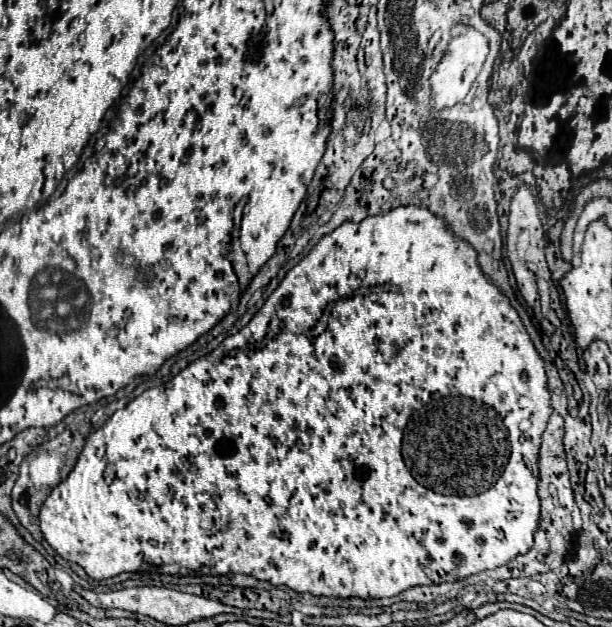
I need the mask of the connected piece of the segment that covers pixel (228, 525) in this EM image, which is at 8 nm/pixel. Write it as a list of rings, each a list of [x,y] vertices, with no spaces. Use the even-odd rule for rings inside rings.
[[[419,206],[395,208],[395,210],[387,212],[387,214],[367,216],[365,220],[361,220],[357,224],[355,222],[343,222],[335,232],[323,236],[319,240],[319,244],[295,268],[291,268],[287,272],[287,276],[281,280],[277,290],[269,296],[269,300],[251,318],[251,322],[247,326],[243,327],[236,334],[225,338],[211,354],[191,362],[173,380],[169,380],[169,382],[165,382],[161,386],[155,386],[155,388],[147,388],[143,394],[133,398],[125,408],[115,412],[107,420],[105,426],[101,426],[97,432],[93,432],[87,438],[85,448],[83,448],[75,468],[71,470],[71,474],[59,486],[55,486],[53,492],[49,494],[49,498],[45,500],[45,504],[41,508],[41,514],[39,514],[41,532],[43,532],[45,540],[51,544],[51,548],[57,554],[61,554],[69,562],[77,562],[93,580],[113,578],[113,576],[117,576],[121,572],[183,572],[183,574],[191,574],[191,570],[199,572],[201,568],[209,568],[209,572],[215,574],[215,576],[241,572],[241,574],[249,574],[253,578],[271,582],[275,586],[287,586],[287,588],[291,588],[295,592],[309,592],[309,594],[315,594],[315,596],[331,596],[331,598],[353,598],[353,596],[357,596],[357,598],[389,598],[389,596],[397,596],[399,592],[403,592],[407,588],[413,588],[413,586],[429,586],[429,584],[453,582],[457,578],[467,578],[467,576],[483,572],[483,570],[499,568],[499,566],[507,564],[509,560],[513,560],[517,554],[525,554],[533,546],[533,532],[537,530],[537,522],[539,522],[540,518],[540,499],[537,496],[537,482],[539,482],[537,460],[539,460],[541,434],[543,434],[543,430],[547,426],[549,416],[551,416],[551,398],[549,398],[549,392],[547,392],[547,376],[545,376],[543,360],[537,354],[535,346],[531,344],[531,338],[529,338],[529,334],[523,328],[523,322],[517,316],[517,312],[511,308],[509,300],[481,272],[481,268],[477,264],[477,252],[467,242],[461,242],[445,226],[445,222],[441,218],[433,216],[429,210],[419,208]],[[273,320],[281,320],[281,328],[273,328],[271,326]],[[107,466],[113,466],[113,472],[115,472],[113,480],[105,478]]]

